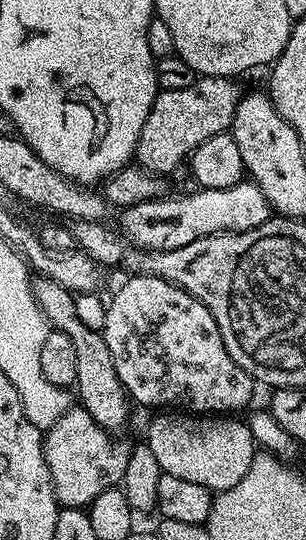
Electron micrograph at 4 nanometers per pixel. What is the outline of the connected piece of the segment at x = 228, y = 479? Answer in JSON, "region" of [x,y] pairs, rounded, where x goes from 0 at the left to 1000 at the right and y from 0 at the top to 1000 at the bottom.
{"region":[[[520,765],[480,791],[474,817],[536,878],[667,898],[699,911],[775,898],[814,872],[840,822],[804,781],[781,772],[693,772],[663,765]]]}

